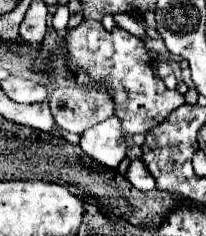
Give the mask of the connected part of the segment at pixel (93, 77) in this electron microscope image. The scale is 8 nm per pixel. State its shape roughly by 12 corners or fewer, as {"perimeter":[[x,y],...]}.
{"perimeter":[[83,19],[65,35],[77,85],[109,89],[123,135],[185,103],[143,39]]}

